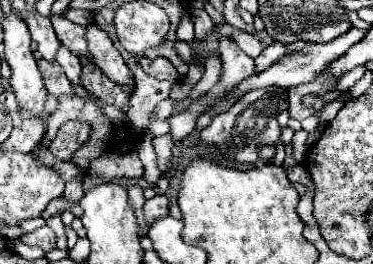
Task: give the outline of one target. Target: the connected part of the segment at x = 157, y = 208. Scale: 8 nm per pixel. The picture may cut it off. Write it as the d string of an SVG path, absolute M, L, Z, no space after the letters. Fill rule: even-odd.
M164 194L154 196L152 200L146 200L144 204L144 220L146 220L146 230L138 230L140 236L144 236L148 232L148 228L158 220L168 216L168 198Z

